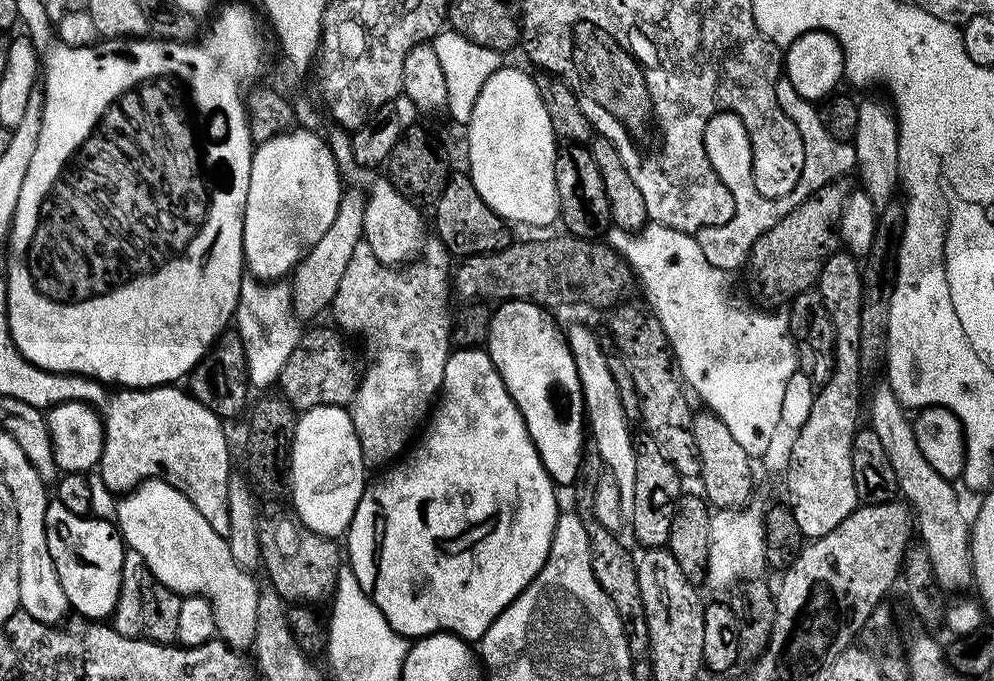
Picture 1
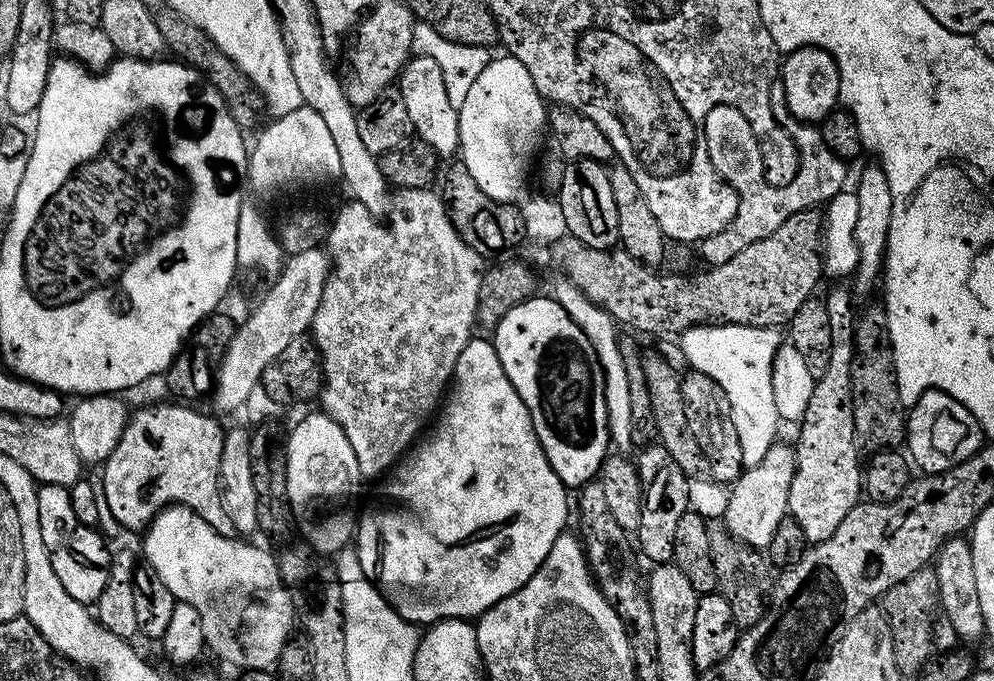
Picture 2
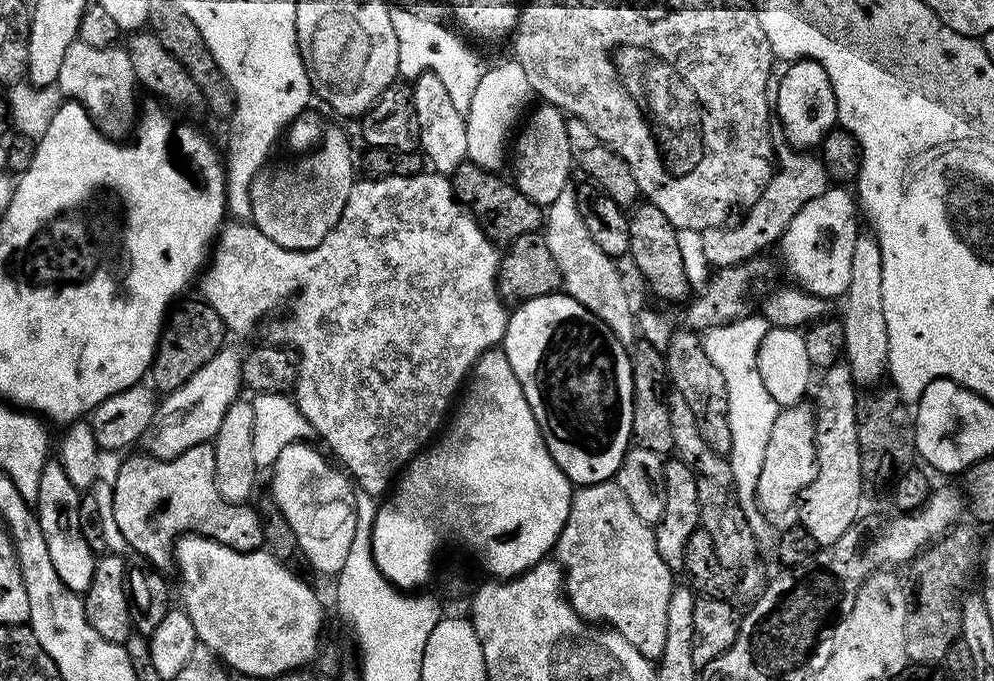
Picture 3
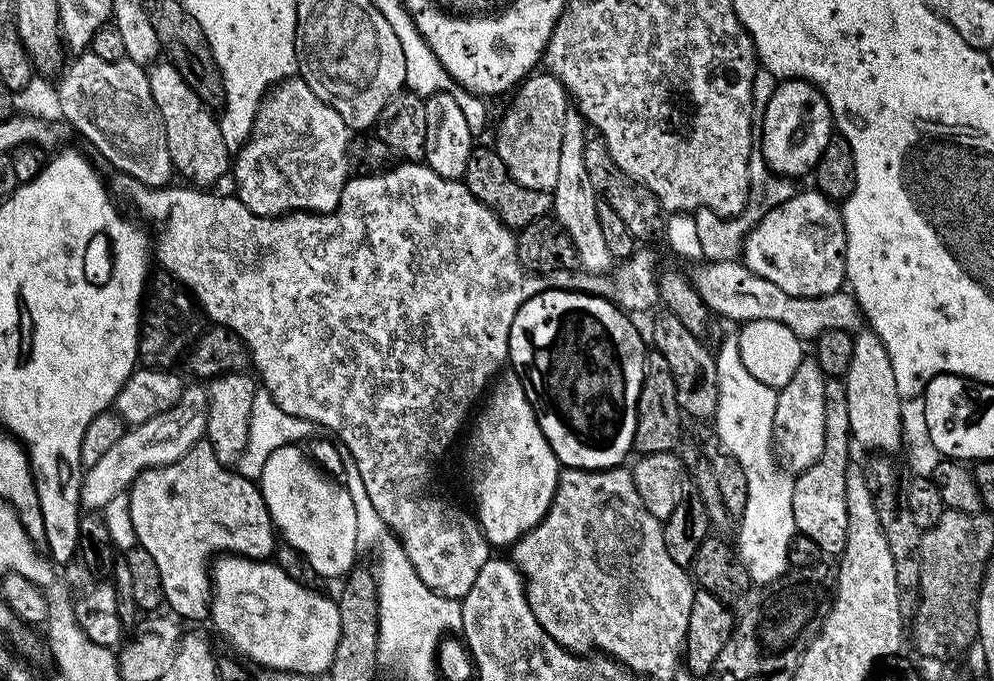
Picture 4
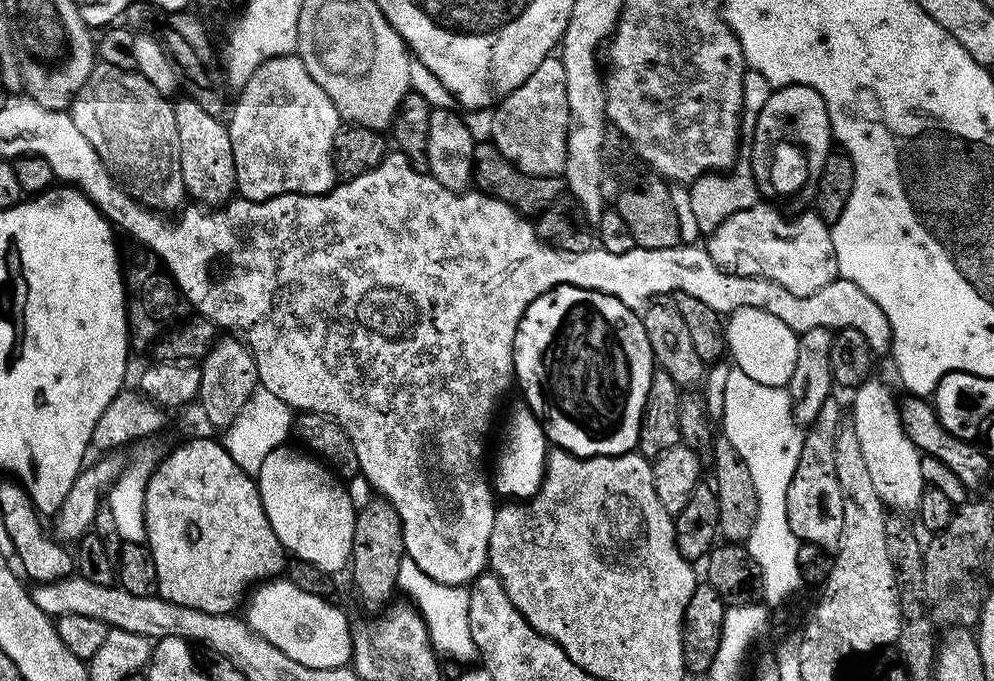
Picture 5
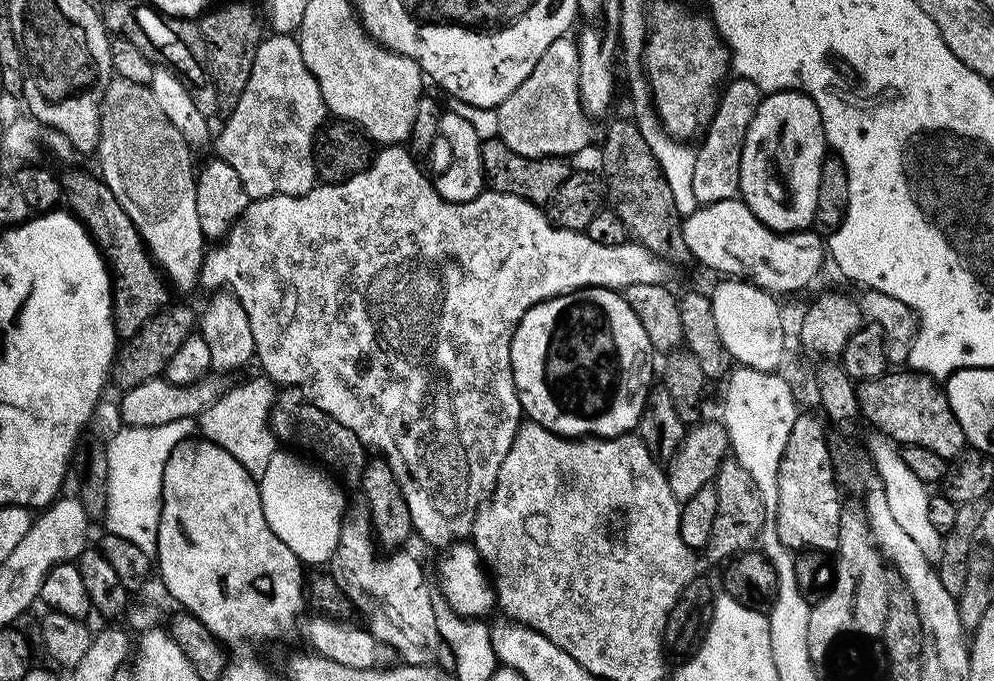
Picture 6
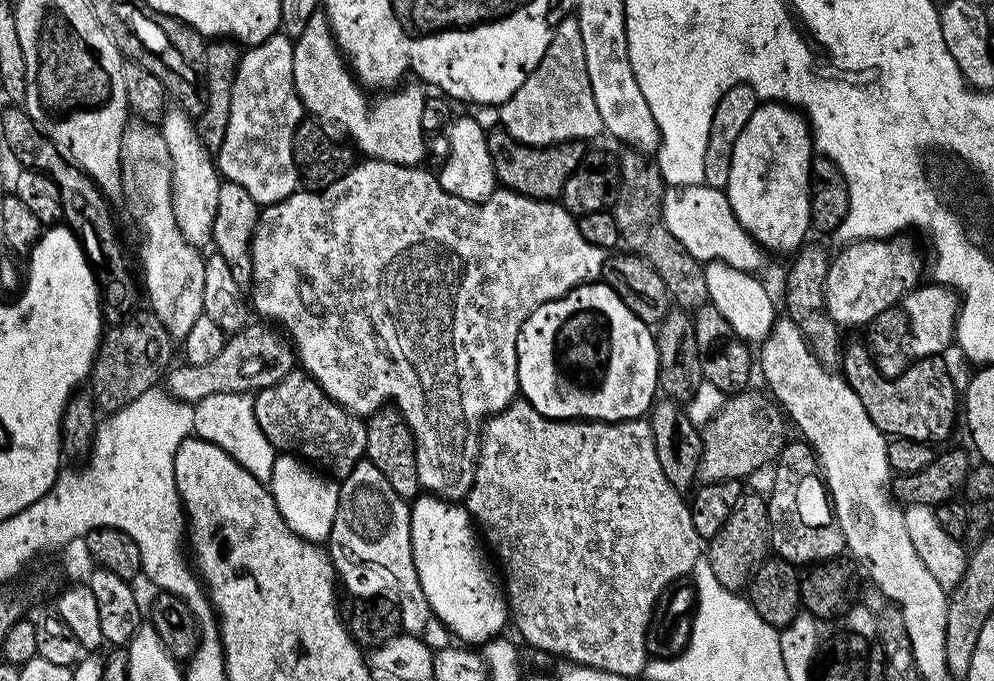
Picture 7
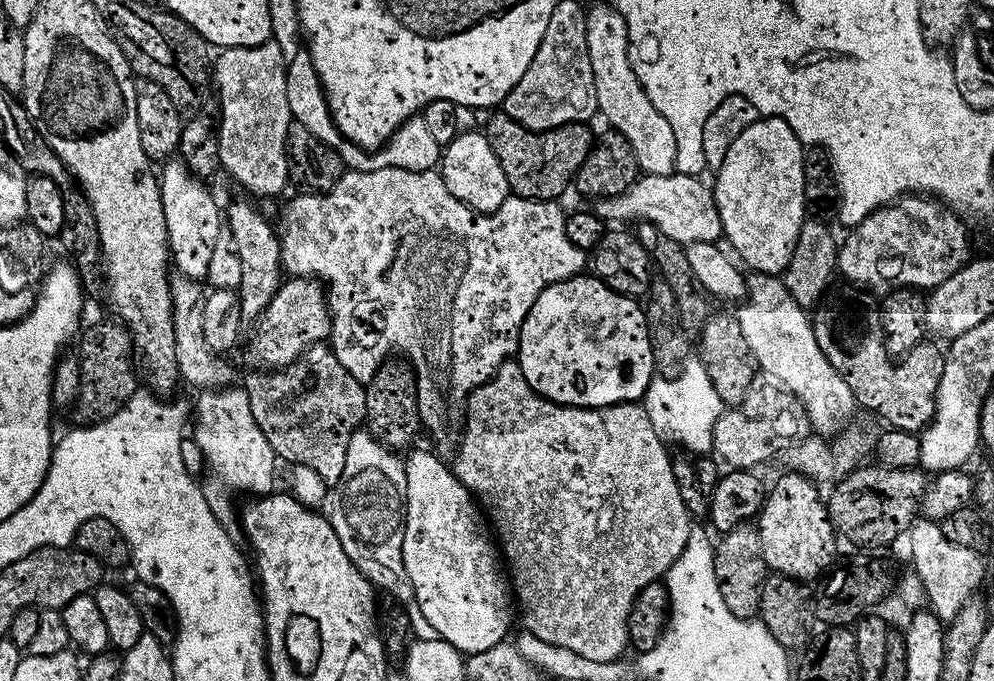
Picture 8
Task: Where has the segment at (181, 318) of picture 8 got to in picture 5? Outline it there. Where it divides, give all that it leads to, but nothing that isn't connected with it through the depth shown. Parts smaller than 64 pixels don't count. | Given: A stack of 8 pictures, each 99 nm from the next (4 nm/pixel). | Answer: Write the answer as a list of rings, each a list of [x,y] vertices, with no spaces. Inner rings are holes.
[[[103,62],[97,63],[92,69],[90,78],[85,82],[84,89],[73,100],[70,114],[74,118],[74,126],[82,130],[90,146],[98,150],[108,171],[128,189],[134,200],[145,204],[147,208],[156,209],[161,214],[172,214],[172,211],[175,213],[185,203],[176,109],[173,101],[165,93],[159,92],[150,82],[146,82],[146,78],[139,72],[115,68]]]

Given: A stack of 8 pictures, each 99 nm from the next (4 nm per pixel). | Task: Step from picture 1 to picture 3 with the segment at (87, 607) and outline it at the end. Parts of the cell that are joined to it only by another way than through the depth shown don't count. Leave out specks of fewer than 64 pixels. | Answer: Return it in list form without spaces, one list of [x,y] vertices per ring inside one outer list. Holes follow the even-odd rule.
[[[45,463],[40,474],[40,497],[34,511],[40,518],[40,525],[46,538],[46,550],[50,550],[50,559],[54,561],[54,570],[58,570],[58,578],[66,582],[71,592],[82,594],[90,586],[96,569],[97,553],[82,538],[80,529],[80,497],[81,489],[75,488],[66,476],[63,463]]]

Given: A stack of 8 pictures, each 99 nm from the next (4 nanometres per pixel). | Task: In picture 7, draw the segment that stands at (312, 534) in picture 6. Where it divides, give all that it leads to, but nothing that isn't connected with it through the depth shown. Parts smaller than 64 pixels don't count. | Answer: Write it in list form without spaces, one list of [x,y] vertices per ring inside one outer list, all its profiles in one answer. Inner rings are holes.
[[[280,454],[273,464],[270,491],[282,518],[290,526],[290,530],[294,530],[294,534],[298,534],[303,540],[327,541],[332,534],[334,518],[338,514],[340,486],[335,479],[309,466],[301,457]]]

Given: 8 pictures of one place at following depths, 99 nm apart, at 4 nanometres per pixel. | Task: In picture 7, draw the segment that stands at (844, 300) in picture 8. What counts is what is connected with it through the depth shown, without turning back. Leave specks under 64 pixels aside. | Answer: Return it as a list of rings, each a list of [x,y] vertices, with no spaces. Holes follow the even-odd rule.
[[[863,343],[847,345],[846,355],[842,360],[842,377],[852,387],[854,394],[866,406],[866,414],[870,414],[870,422],[878,426],[885,437],[897,440],[922,441],[924,443],[939,444],[944,441],[952,432],[952,427],[958,420],[958,388],[948,377],[948,364],[944,361],[943,355],[922,356],[913,359],[903,374],[893,380],[887,380],[883,374],[874,366],[872,357]]]

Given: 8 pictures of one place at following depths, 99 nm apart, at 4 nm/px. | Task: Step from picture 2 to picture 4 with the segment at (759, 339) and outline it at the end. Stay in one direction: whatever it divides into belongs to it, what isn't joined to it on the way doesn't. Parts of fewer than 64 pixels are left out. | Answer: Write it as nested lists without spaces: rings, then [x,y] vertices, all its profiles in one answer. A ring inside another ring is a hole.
[[[739,339],[724,340],[720,349],[715,349],[716,381],[718,382],[718,406],[714,417],[716,436],[721,448],[732,455],[742,466],[746,473],[746,510],[739,517],[740,544],[738,555],[748,571],[749,581],[765,580],[771,582],[779,580],[785,572],[789,571],[788,555],[792,540],[797,536],[796,523],[794,522],[794,502],[792,501],[792,484],[787,480],[781,465],[778,463],[777,453],[774,451],[772,431],[774,430],[774,406],[776,405],[777,389],[766,386],[746,370],[742,363],[742,350]]]

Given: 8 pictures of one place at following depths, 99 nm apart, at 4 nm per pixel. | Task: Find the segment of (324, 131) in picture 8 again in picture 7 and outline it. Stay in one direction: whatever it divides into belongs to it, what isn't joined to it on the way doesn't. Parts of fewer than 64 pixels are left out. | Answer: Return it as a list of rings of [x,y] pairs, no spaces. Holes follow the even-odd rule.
[[[315,14],[310,18],[306,30],[294,40],[292,49],[294,50],[294,88],[298,90],[298,98],[302,102],[305,113],[311,119],[333,133],[345,132],[349,136],[347,139],[354,145],[355,151],[364,152],[360,154],[367,159],[394,162],[407,168],[419,165],[423,161],[420,160],[424,156],[424,140],[426,140],[426,134],[422,130],[422,106],[426,99],[426,88],[423,83],[401,83],[395,90],[381,95],[384,97],[381,98],[380,104],[368,105],[368,100],[364,97],[365,89],[352,75],[351,67],[346,63],[340,47],[332,37],[332,27],[328,25],[328,18],[323,14]]]

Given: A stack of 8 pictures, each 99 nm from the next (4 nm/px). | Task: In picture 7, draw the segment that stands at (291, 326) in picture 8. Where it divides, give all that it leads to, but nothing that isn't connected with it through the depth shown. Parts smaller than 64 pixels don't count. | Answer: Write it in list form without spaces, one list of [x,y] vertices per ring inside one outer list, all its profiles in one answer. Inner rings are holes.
[[[252,322],[243,330],[233,333],[213,361],[206,362],[203,366],[175,365],[166,376],[167,391],[178,400],[195,404],[212,394],[255,394],[288,376],[296,366],[295,349],[279,331],[267,323],[256,323],[260,324]]]

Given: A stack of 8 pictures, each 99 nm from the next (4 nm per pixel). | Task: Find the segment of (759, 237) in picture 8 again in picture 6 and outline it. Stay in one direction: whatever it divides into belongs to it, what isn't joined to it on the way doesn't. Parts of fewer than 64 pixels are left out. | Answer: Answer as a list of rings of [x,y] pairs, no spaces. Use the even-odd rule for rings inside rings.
[[[802,92],[767,93],[760,101],[758,114],[750,122],[750,130],[746,130],[746,142],[742,142],[739,199],[770,230],[786,233],[811,229],[816,218],[818,182],[825,155],[822,114],[818,114],[818,106],[814,106],[811,98]]]

